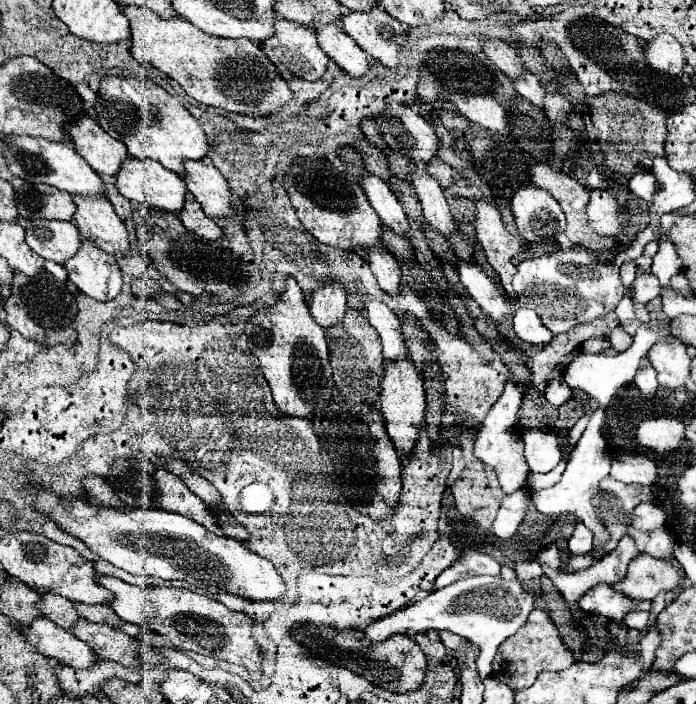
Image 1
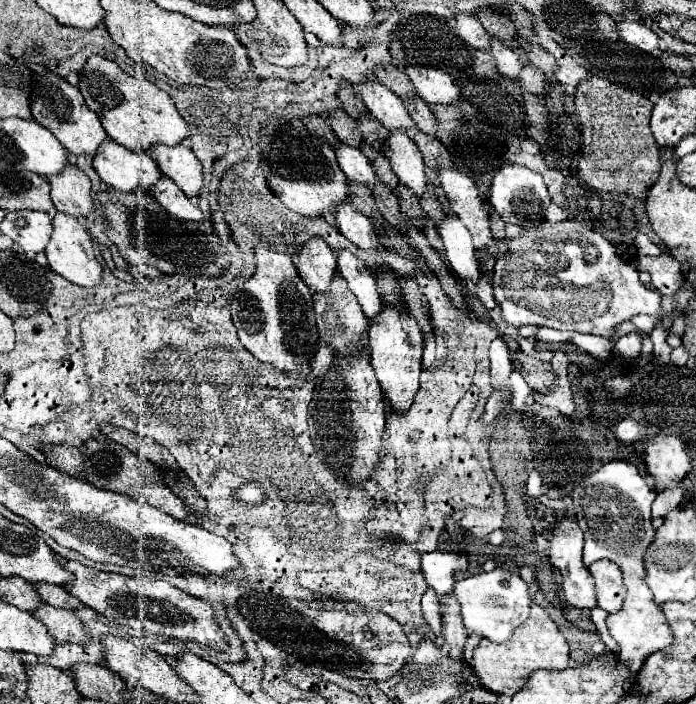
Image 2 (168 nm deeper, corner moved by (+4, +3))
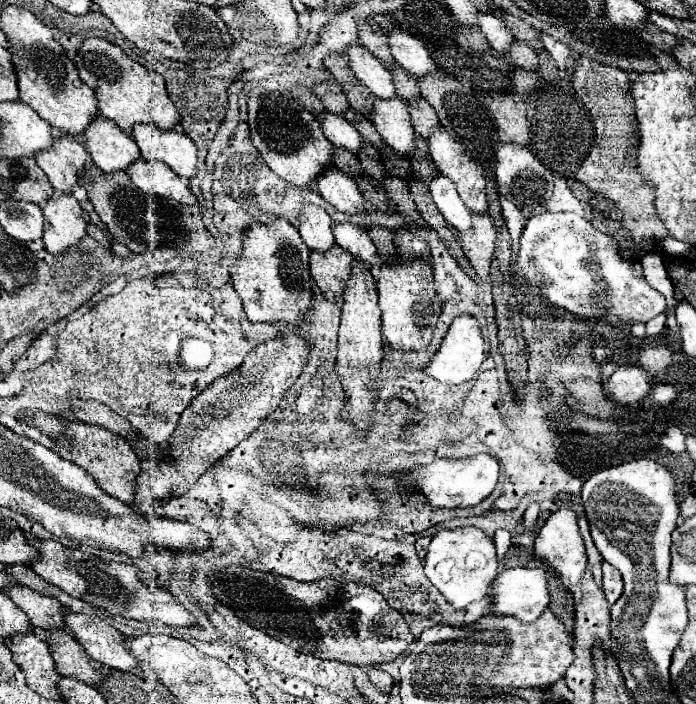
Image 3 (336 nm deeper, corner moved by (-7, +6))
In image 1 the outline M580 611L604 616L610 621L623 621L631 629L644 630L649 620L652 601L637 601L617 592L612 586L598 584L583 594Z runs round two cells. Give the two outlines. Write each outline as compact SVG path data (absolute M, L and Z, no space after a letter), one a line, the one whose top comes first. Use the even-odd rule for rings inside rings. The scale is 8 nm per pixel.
M598 584L583 594L578 603L580 611L604 616L610 621L622 621L630 610L650 612L652 601L637 601L617 592L612 586Z
M633 609L630 610L630 613L624 616L624 620L622 621L625 622L627 627L641 631L647 626L648 620L649 612Z

